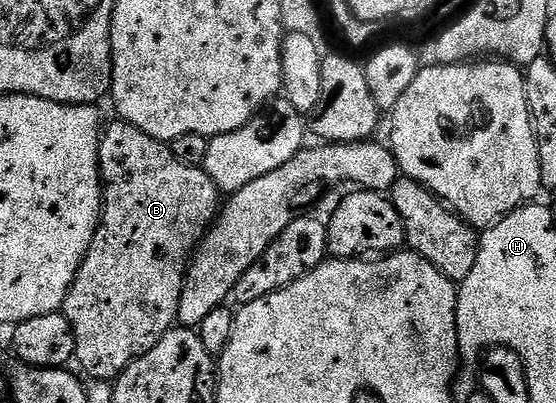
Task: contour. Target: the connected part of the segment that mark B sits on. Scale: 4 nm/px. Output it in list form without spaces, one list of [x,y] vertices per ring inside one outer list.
[[[126,121],[114,122],[110,129],[108,126],[102,132],[99,147],[103,186],[101,224],[63,306],[65,318],[75,331],[75,361],[81,364],[80,372],[93,381],[110,383],[116,382],[132,361],[147,355],[147,351],[177,325],[185,274],[189,272],[197,246],[219,212],[219,190],[204,168],[179,163],[166,142],[151,139],[151,135],[139,131],[139,127],[131,127]]]

